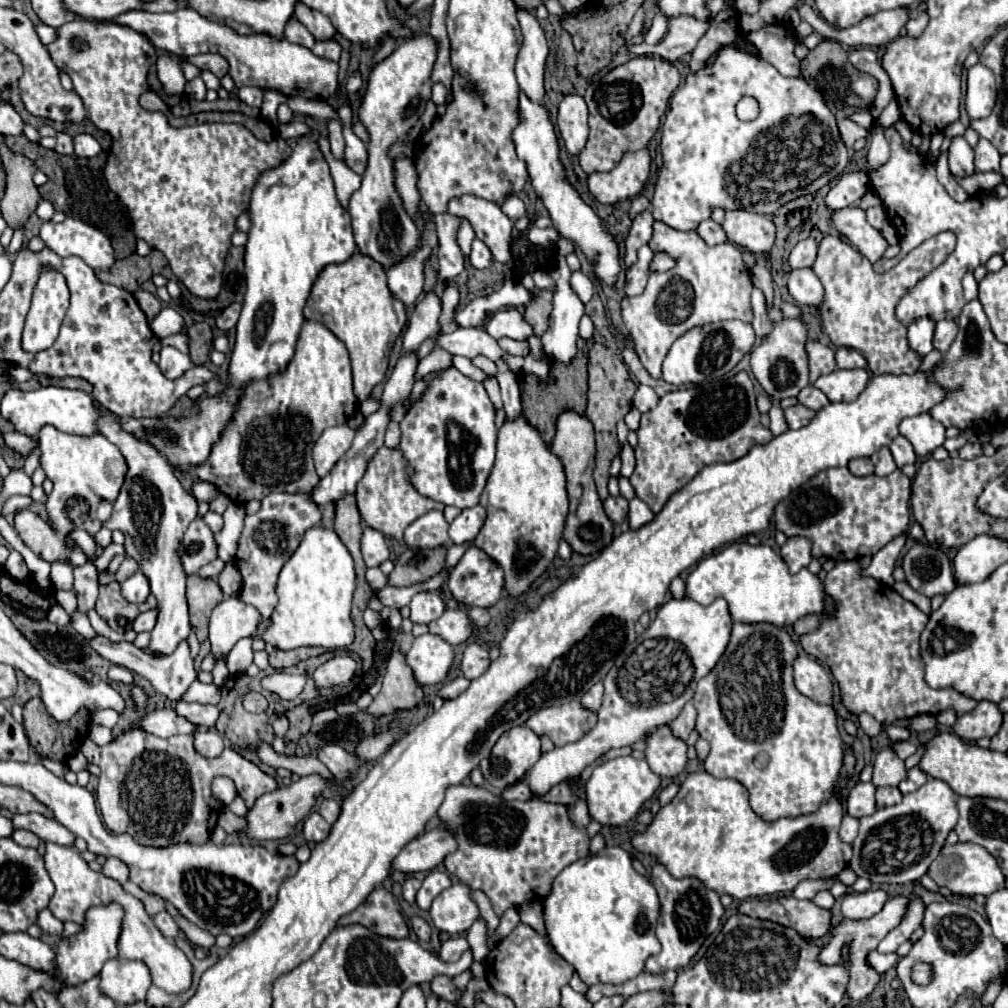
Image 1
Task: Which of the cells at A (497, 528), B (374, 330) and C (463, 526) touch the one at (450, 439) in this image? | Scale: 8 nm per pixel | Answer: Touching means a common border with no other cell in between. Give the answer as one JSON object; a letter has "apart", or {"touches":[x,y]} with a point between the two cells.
{"A":{"touches":[492,467]},"B":"apart","C":{"touches":[470,507]}}

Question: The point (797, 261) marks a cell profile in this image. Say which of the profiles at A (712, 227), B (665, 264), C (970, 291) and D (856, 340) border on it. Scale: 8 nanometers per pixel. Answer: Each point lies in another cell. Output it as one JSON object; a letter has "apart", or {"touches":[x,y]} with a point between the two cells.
{"A":"apart","B":"apart","C":"apart","D":{"touches":[816,255]}}

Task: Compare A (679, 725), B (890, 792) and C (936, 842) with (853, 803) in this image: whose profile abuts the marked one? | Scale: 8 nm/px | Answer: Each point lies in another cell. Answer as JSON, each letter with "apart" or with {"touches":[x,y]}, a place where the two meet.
{"A":"apart","B":{"touches":[875,798]},"C":{"touches":[869,815]}}

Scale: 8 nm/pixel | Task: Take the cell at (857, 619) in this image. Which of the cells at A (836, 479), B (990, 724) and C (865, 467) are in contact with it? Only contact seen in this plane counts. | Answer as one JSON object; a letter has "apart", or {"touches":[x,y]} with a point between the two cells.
{"A":{"touches":[847,560]},"B":{"touches":[968,711]},"C":"apart"}

